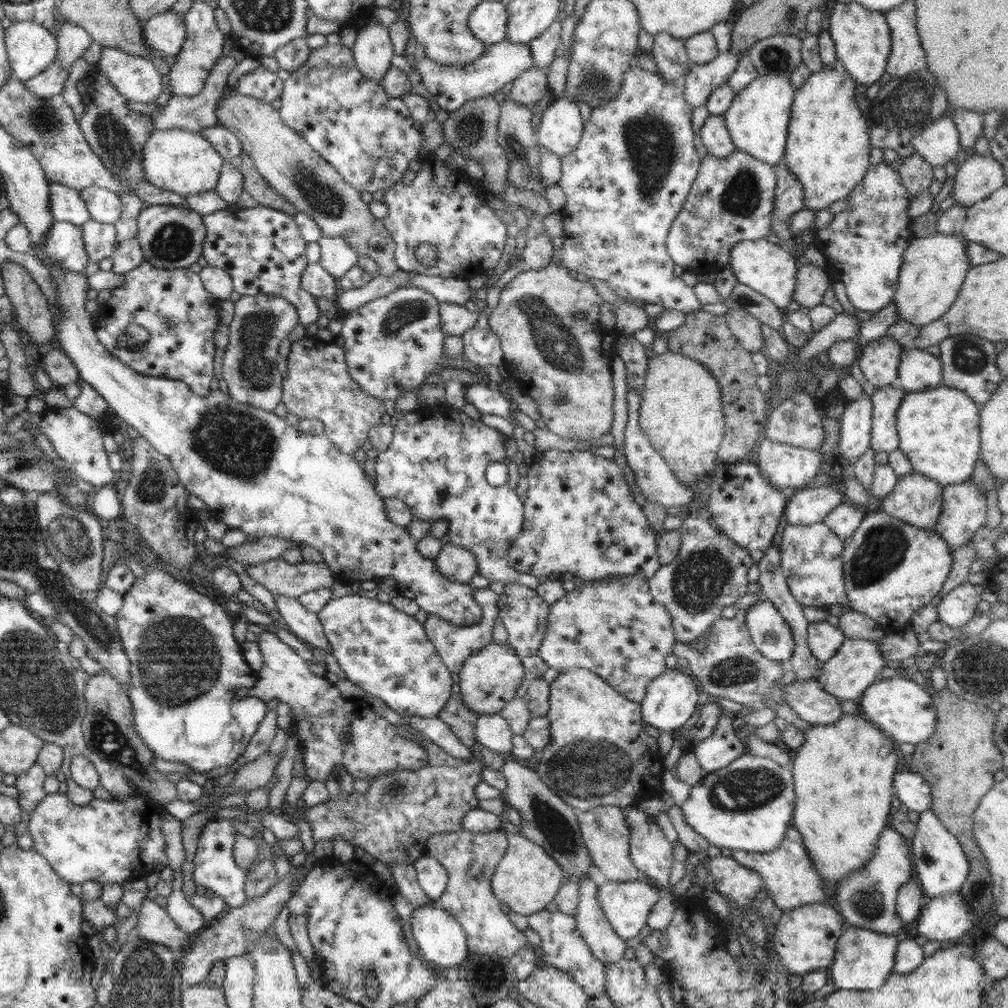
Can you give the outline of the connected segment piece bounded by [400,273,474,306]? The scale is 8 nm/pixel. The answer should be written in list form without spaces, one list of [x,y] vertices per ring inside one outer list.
[[[416,274],[408,284],[400,287],[420,287],[432,293],[441,303],[464,305],[468,300],[474,299],[474,293],[470,292],[470,284],[467,279],[458,277],[434,276]]]

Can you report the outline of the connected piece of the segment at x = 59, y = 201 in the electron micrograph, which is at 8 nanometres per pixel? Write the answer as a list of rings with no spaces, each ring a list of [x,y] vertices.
[[[50,184],[50,211],[55,221],[70,222],[79,227],[92,220],[80,193],[60,184]]]

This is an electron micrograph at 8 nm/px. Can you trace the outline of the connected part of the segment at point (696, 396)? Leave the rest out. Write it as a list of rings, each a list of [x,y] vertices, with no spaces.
[[[670,350],[649,359],[645,390],[638,406],[638,423],[642,433],[646,434],[652,447],[664,457],[664,462],[668,463],[682,485],[690,487],[692,483],[700,482],[700,474],[710,472],[711,475],[716,470],[720,442],[724,440],[726,430],[726,417],[722,410],[722,388],[702,363]]]

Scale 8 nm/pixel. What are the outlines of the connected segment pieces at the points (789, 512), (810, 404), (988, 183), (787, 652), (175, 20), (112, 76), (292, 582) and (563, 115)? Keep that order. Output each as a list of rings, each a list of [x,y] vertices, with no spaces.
[[[827,485],[797,489],[785,506],[787,524],[811,525],[823,522],[828,513],[845,501],[843,492]]]
[[[798,391],[783,400],[768,413],[762,435],[774,442],[818,450],[824,442],[824,429],[816,397]]]
[[[974,152],[952,172],[955,182],[949,203],[970,207],[1006,183],[1004,168],[992,155],[983,156]]]
[[[758,601],[747,611],[746,625],[756,649],[769,660],[784,664],[794,655],[792,632],[771,602]]]
[[[168,10],[144,21],[142,33],[156,55],[175,58],[186,40],[186,25],[182,16]]]
[[[102,47],[96,66],[126,101],[154,103],[164,98],[166,80],[154,61],[128,54],[119,48]]]
[[[276,557],[256,566],[244,566],[244,569],[274,596],[289,598],[298,598],[320,588],[331,588],[335,581],[334,573],[324,561],[290,564]]]
[[[566,98],[554,100],[542,114],[536,132],[537,143],[560,158],[579,144],[583,129],[584,124],[577,104]]]

